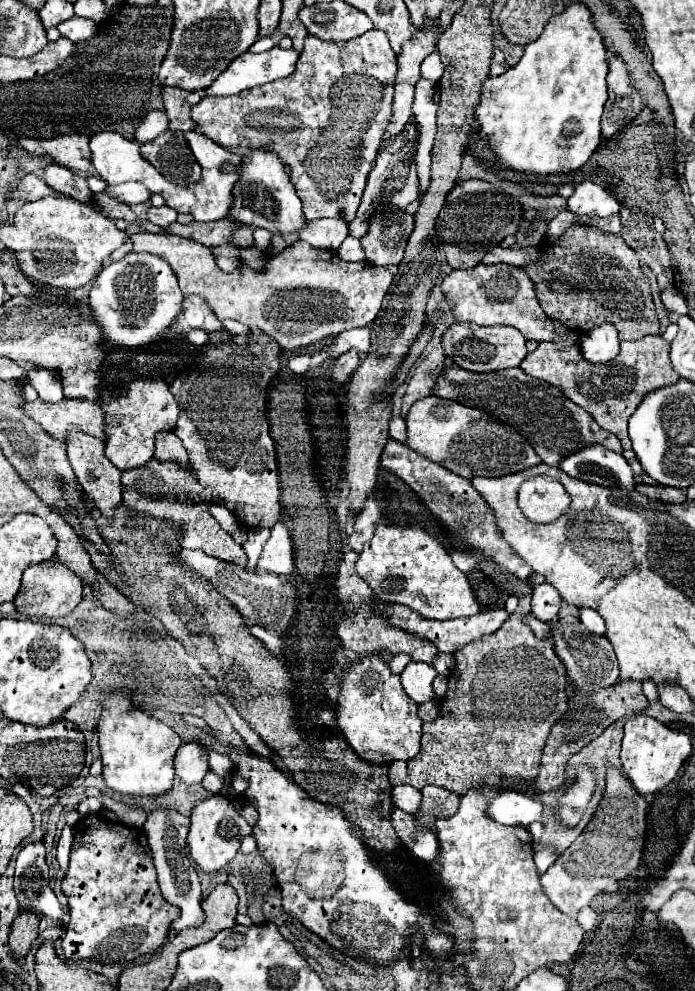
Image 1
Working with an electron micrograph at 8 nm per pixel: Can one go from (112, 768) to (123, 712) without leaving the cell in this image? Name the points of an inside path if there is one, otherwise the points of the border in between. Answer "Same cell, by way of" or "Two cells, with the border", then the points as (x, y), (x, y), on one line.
Same cell, by way of (124, 739)

